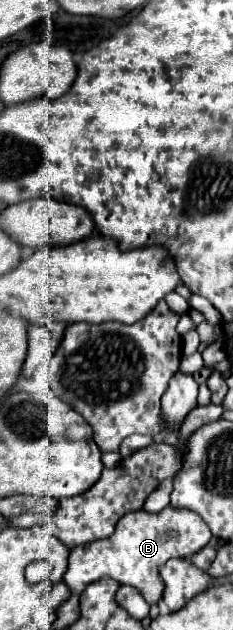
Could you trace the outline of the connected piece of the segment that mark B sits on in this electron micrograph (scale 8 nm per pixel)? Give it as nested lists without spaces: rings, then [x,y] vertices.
[[[162,509],[160,513],[132,511],[122,521],[118,521],[114,533],[106,539],[98,539],[86,545],[78,545],[70,551],[68,571],[64,573],[64,583],[72,595],[82,595],[86,585],[110,577],[120,585],[130,585],[146,599],[148,605],[156,605],[162,599],[162,581],[158,569],[172,557],[192,557],[198,549],[206,547],[212,539],[208,525],[190,511],[182,509]]]

